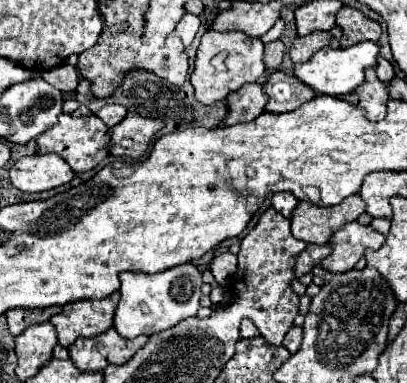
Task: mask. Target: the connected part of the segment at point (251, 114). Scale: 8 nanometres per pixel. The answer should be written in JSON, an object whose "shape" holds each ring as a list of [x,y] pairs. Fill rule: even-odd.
{"shape":[[[250,83],[250,85],[240,87],[232,95],[228,95],[226,103],[228,103],[228,115],[224,117],[222,125],[230,127],[230,125],[238,125],[238,123],[256,119],[264,111],[266,95],[260,83]]]}

